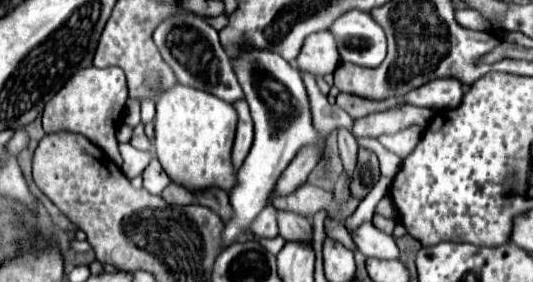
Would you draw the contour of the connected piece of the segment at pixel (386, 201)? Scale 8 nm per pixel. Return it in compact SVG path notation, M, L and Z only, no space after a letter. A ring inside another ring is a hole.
M387 195L380 200L376 206L375 214L379 214L390 219L395 218L396 210L393 200L390 196Z

